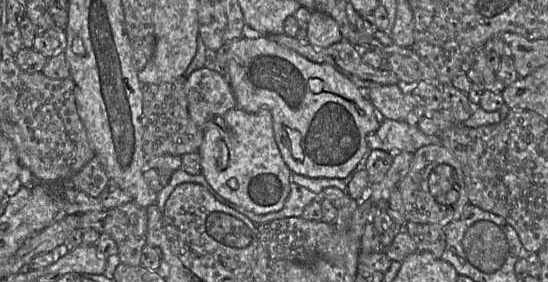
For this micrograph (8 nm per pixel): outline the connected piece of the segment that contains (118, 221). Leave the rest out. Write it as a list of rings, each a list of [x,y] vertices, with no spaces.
[[[130,201],[113,208],[74,215],[78,216],[77,229],[94,229],[111,236],[117,244],[117,255],[122,263],[141,265],[147,235],[146,208]]]

